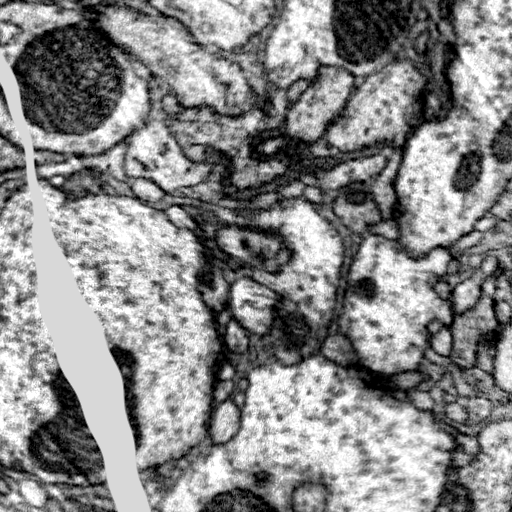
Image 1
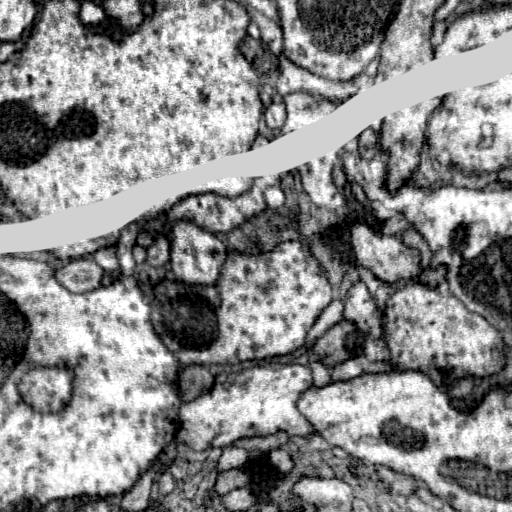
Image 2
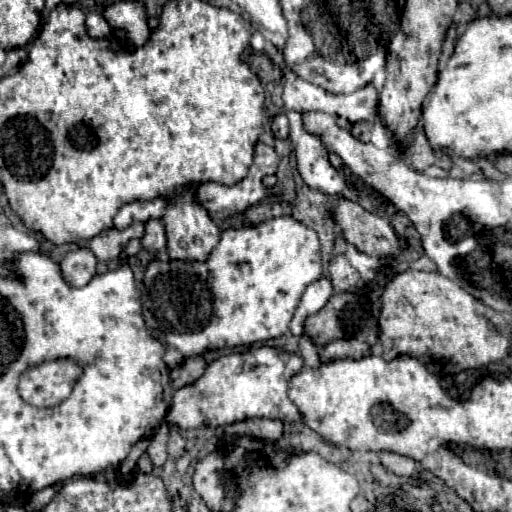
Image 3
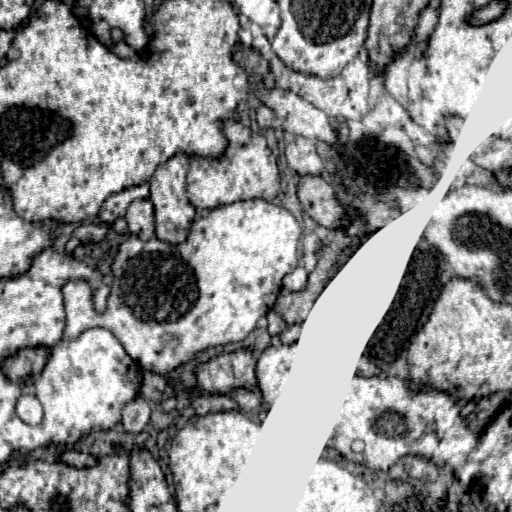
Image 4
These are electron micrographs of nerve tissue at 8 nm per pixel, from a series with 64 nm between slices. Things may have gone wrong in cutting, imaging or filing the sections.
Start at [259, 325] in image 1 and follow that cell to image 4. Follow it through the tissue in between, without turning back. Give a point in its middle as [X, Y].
[174, 214]

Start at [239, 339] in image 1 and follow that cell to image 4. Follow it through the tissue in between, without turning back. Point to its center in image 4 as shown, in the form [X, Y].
[140, 216]

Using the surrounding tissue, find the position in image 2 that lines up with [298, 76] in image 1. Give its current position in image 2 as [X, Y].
[431, 233]

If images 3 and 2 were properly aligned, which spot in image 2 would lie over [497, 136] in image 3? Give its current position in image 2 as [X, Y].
[501, 148]

